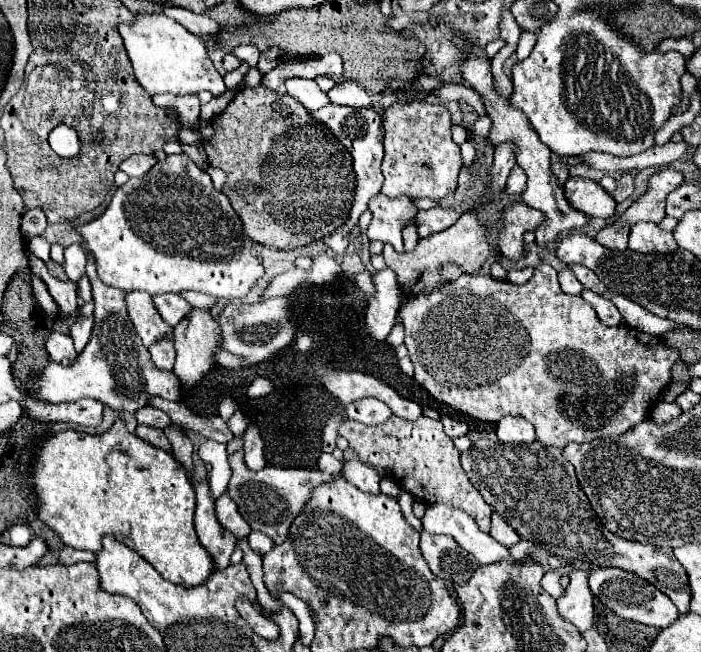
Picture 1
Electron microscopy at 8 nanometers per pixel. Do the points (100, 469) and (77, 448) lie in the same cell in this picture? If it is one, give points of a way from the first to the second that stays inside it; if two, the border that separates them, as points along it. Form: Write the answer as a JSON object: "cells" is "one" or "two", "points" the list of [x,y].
{"cells":"one","points":[[87,461]]}

